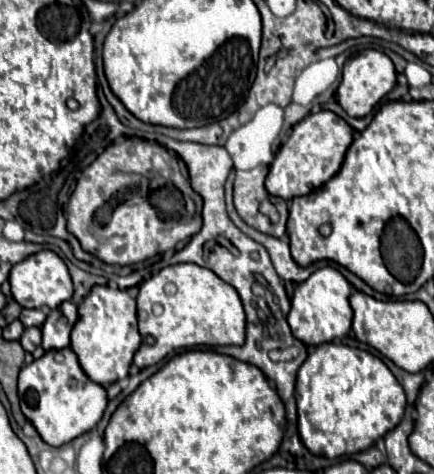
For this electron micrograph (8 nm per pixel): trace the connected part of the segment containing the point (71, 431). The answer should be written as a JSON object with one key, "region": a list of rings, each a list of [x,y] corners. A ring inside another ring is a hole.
{"region":[[[63,349],[63,357],[63,361],[57,361],[53,351],[47,351],[19,373],[21,411],[35,425],[41,439],[53,447],[65,445],[91,431],[101,421],[109,401],[105,389],[85,375],[71,349]]]}

